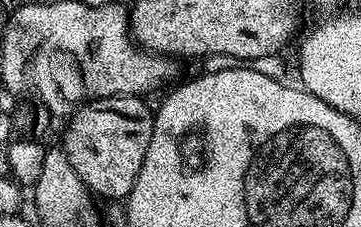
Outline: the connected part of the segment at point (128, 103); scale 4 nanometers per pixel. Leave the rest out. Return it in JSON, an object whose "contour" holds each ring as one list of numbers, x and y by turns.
{"contour":[[116,95,114,99,94,99,78,106,65,127,65,143,63,150,67,153,67,161,71,161,75,173,84,181,94,196,102,195,105,199,124,200,131,193,135,181,139,177,139,169,143,165,143,157,147,157,147,145,151,145,154,112,149,111,144,98,136,95]]}

